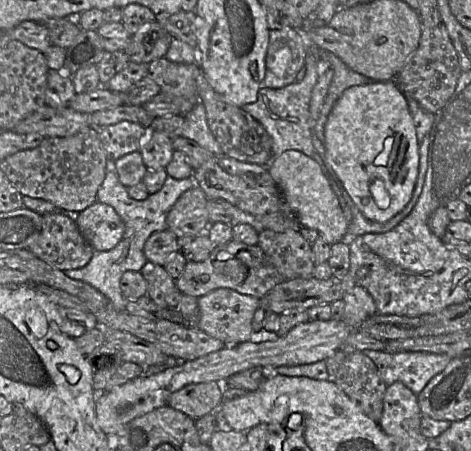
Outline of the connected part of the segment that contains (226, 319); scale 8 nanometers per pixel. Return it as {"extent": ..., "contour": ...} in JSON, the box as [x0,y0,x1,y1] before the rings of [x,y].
{"extent":[197,288,260,346],"contour":[[[219,288],[198,298],[199,319],[197,328],[222,341],[226,346],[249,342],[254,334],[251,322],[260,299],[240,294],[229,288]]]}

